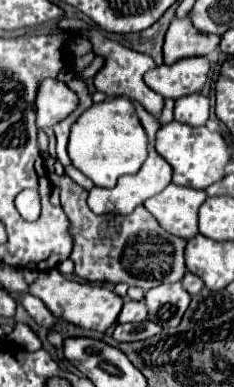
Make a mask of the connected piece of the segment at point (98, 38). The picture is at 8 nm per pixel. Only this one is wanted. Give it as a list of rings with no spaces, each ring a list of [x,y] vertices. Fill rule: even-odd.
[[[64,17],[59,21],[57,27],[62,30],[72,31],[84,29],[91,33],[93,51],[95,51],[95,53],[101,53],[103,59],[105,59],[101,71],[95,75],[95,89],[97,89],[97,91],[105,93],[107,97],[123,95],[123,97],[127,97],[127,99],[135,99],[135,101],[139,101],[139,103],[141,103],[151,115],[155,115],[155,117],[161,113],[161,109],[163,109],[163,97],[157,95],[155,91],[151,91],[151,89],[145,85],[145,81],[143,81],[143,75],[145,75],[149,69],[155,67],[155,63],[153,63],[153,59],[151,59],[149,55],[137,53],[137,51],[133,51],[133,49],[129,49],[129,47],[123,47],[123,45],[117,43],[117,41],[107,39],[101,31],[97,31],[96,27],[77,18]]]

